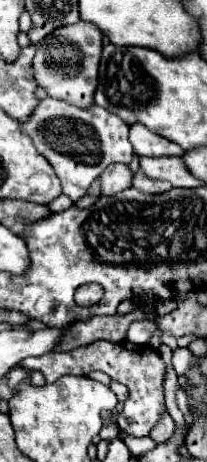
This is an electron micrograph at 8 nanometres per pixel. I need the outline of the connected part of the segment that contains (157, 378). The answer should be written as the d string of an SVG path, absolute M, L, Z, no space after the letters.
M128 340L114 344L114 342L92 342L90 346L82 346L72 352L48 352L40 358L26 358L22 362L22 368L28 370L40 370L48 384L56 382L58 378L66 374L84 376L86 372L100 370L106 372L112 380L128 386L130 398L124 402L124 410L118 416L118 426L122 432L130 436L150 436L152 428L158 424L158 420L164 414L164 376L166 376L166 364L160 358L158 350L152 346L136 346Z

